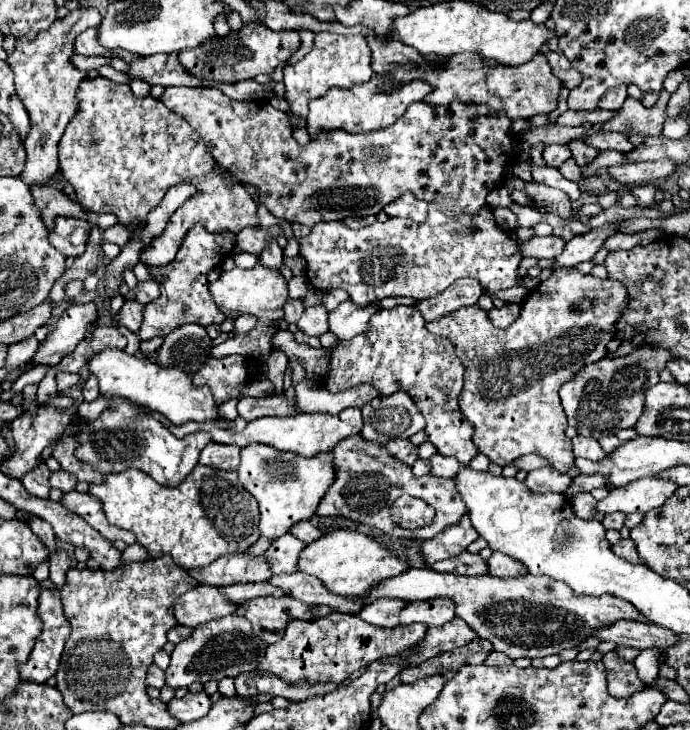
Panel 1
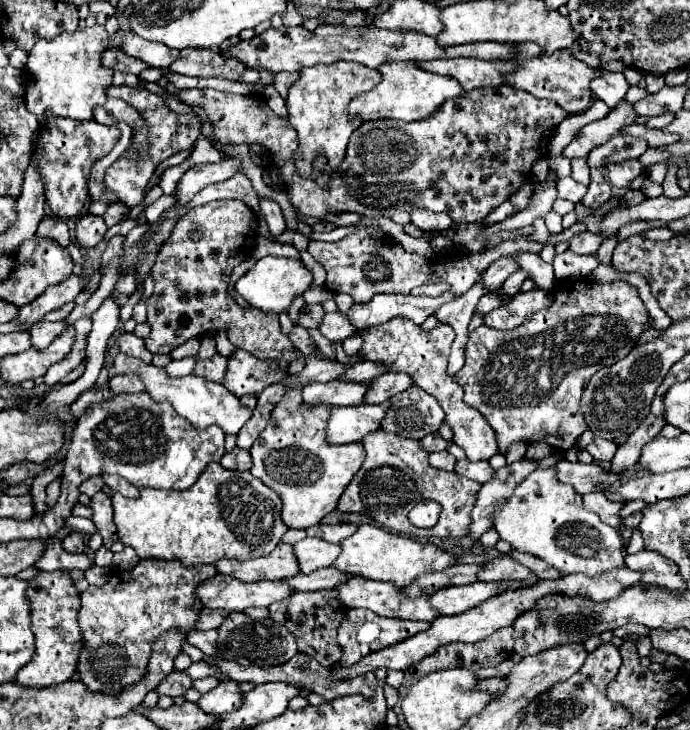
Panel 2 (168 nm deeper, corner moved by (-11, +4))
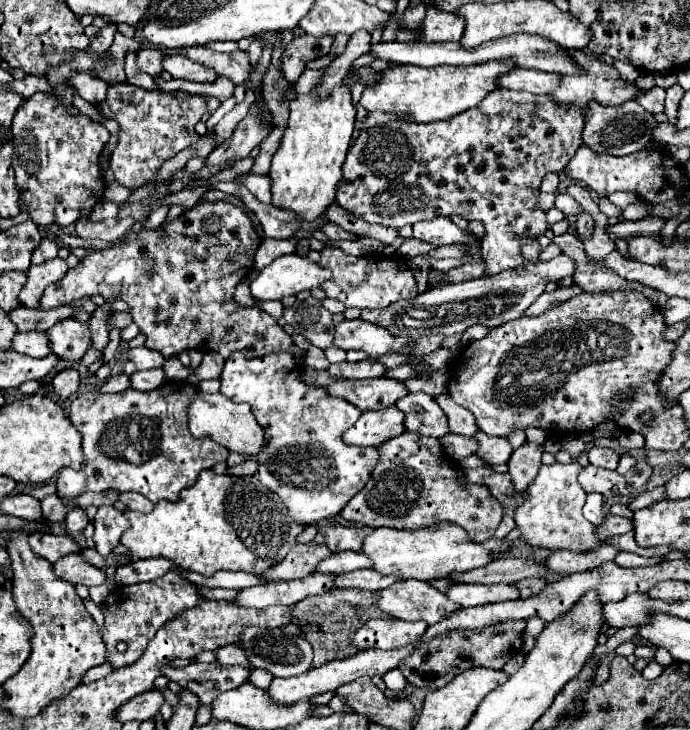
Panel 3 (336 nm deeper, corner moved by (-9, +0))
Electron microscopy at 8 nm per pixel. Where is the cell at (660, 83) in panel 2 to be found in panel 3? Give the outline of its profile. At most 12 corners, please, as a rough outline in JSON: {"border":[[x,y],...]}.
{"border":[[665,89],[642,92],[641,106],[653,114],[664,112]]}

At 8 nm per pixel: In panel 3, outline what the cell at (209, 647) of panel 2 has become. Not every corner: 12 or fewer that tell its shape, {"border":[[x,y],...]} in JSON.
{"border":[[234,644],[218,648],[216,660],[222,666],[250,666]]}

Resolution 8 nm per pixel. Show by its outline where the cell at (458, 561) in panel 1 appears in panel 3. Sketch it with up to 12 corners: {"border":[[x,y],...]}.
{"border":[[542,578],[516,582],[522,598],[538,594],[546,586]]}

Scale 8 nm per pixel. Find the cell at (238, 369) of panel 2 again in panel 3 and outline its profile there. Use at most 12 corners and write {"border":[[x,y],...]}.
{"border":[[288,352],[230,354],[220,392],[266,434],[256,478],[294,522],[336,516],[376,448]]}

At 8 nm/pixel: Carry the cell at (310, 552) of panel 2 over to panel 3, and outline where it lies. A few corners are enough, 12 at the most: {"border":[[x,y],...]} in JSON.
{"border":[[338,552],[318,562],[316,572],[344,574],[370,568],[358,552]]}

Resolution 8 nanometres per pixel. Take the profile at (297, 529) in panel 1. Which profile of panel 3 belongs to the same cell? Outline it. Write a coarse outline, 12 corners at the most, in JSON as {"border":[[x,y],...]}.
{"border":[[322,526],[316,544],[358,552],[372,528]]}

